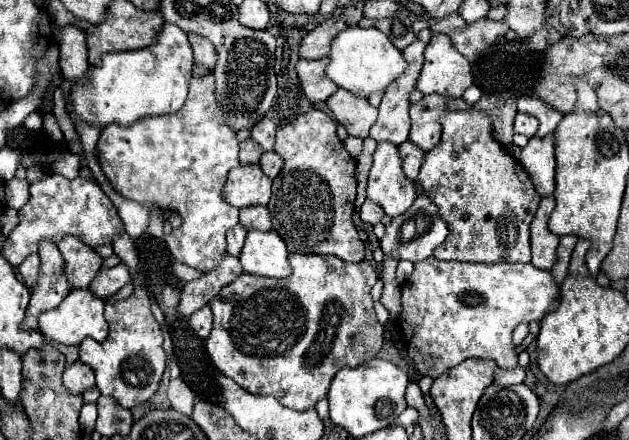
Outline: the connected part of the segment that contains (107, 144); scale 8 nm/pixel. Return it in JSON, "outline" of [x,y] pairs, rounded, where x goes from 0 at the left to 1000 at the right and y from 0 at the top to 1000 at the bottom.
{"outline":[[[307,175],[300,189],[300,220],[288,252],[259,266],[231,266],[208,284],[170,284],[161,298],[154,320],[154,339],[161,352],[161,380],[189,443],[211,452],[224,466],[253,466],[266,480],[281,480],[291,498],[288,520],[275,523],[262,541],[269,575],[316,616],[339,611],[351,584],[358,580],[361,520],[380,507],[380,475],[364,466],[355,452],[355,425],[361,398],[370,380],[380,375],[380,325],[377,302],[358,284],[355,261],[342,234],[342,189],[339,175]]]}

